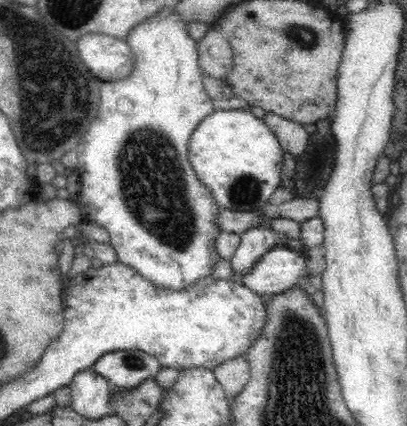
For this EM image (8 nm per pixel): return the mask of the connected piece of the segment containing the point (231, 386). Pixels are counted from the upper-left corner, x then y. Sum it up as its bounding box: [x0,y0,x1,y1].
[214,354,250,399]

